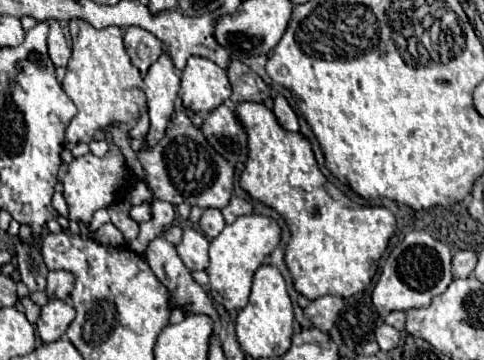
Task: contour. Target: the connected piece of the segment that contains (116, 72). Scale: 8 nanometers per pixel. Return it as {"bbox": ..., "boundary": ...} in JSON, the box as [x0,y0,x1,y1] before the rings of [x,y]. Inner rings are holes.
{"bbox":[63,18,147,146],"boundary":[[[73,18],[69,20],[69,30],[73,40],[73,56],[67,64],[63,90],[79,112],[67,128],[67,144],[75,146],[79,142],[89,144],[99,140],[101,130],[109,126],[119,126],[123,130],[133,128],[143,110],[147,110],[147,98],[143,92],[143,78],[123,48],[121,28],[109,26],[97,30],[89,22]]]}

